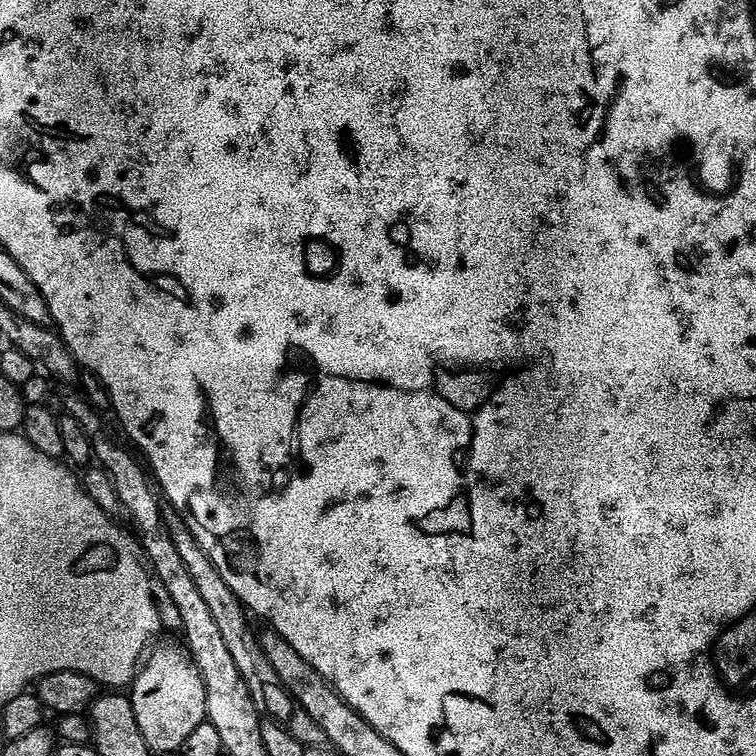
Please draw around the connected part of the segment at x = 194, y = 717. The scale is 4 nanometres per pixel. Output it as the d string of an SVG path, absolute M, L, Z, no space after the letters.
M168 644L165 648L154 649L152 653L149 651L148 661L146 656L130 685L130 699L134 718L138 718L138 730L142 730L142 738L153 753L183 749L190 730L206 720L202 674L191 655L183 647L180 648Z

